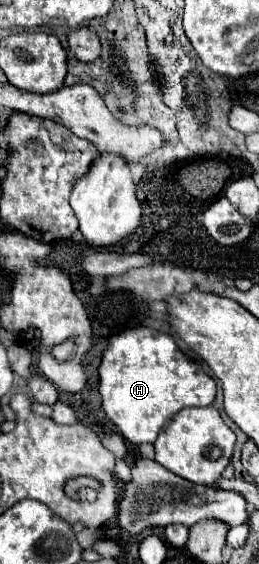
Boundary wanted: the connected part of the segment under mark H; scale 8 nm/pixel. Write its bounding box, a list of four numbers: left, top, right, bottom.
[99,326,215,444]

